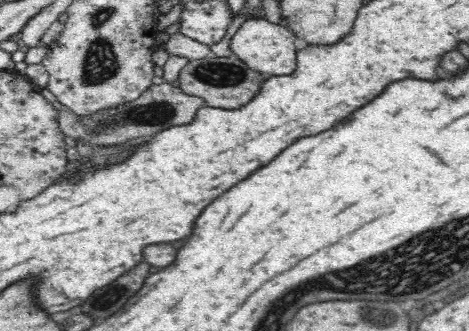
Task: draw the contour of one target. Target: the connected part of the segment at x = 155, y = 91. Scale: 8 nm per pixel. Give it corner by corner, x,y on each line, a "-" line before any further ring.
163,82
151,85
135,100
94,112
88,117
77,117
73,111
65,108
47,87
41,88
40,93
58,110
59,127
63,134
88,142
93,148
126,144
139,138
150,138
170,126
189,124
196,117
197,110
206,106
202,98
185,94
179,87

